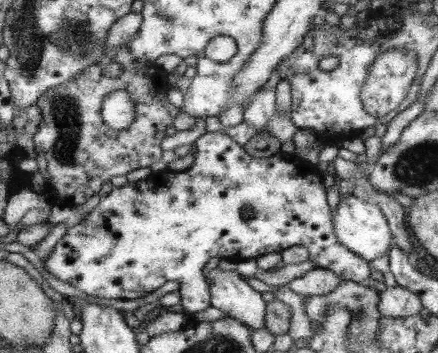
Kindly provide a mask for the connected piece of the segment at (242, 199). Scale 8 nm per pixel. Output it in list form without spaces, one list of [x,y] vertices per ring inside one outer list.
[[[221,130],[201,135],[193,144],[198,150],[194,163],[186,170],[175,172],[157,166],[146,179],[112,187],[78,225],[67,229],[50,257],[42,259],[44,267],[78,291],[104,299],[138,299],[162,287],[166,281],[178,281],[183,311],[193,314],[211,305],[210,287],[202,274],[211,257],[256,259],[302,245],[310,251],[309,260],[318,268],[334,271],[344,280],[360,282],[370,278],[369,262],[342,245],[334,234],[322,174],[316,172],[316,165],[281,152],[257,159],[229,136]]]

